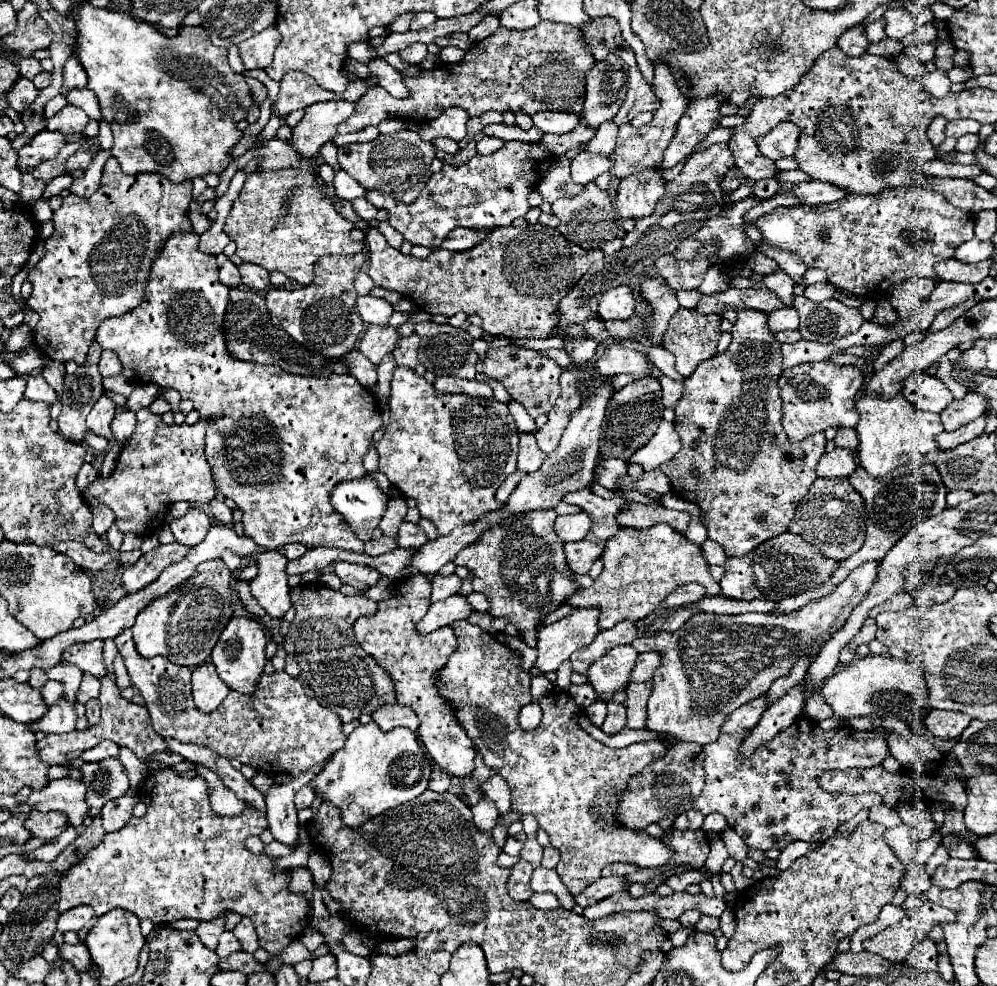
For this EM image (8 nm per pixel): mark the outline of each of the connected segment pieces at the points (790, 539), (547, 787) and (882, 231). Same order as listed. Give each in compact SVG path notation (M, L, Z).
M781 533L777 539L761 543L755 551L741 559L729 559L725 563L725 577L721 579L721 591L731 599L771 599L781 601L791 595L813 591L827 583L841 563L821 555L813 545L805 543L799 535Z
M469 621L453 623L459 647L449 657L449 663L439 673L439 691L443 699L451 701L451 707L459 715L459 723L465 727L469 739L477 753L481 753L485 765L499 773L511 787L511 811L517 811L521 817L533 815L539 823L539 829L547 831L551 845L561 853L557 873L573 897L585 891L591 883L601 877L601 869L609 863L635 863L637 867L663 867L673 857L673 849L663 841L647 835L639 829L629 829L617 825L617 805L621 795L625 795L629 779L645 769L649 763L659 761L667 745L663 741L641 741L623 749L611 749L595 741L587 731L581 729L579 717L583 709L577 707L573 697L567 691L559 691L559 697L543 697L539 705L543 709L543 719L533 735L525 733L519 727L519 709L531 703L529 683L531 673L521 667L521 657L501 645L491 633L483 631Z
M921 187L885 189L877 195L845 195L835 203L817 207L777 207L761 215L755 225L767 245L793 251L807 267L823 269L835 289L849 291L863 299L883 299L895 283L911 277L937 277L935 265L951 259L955 249L973 237L973 217L969 213L949 205L943 195Z

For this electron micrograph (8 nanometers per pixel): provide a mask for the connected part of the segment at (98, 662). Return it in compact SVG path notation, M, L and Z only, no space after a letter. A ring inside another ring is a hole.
M91 641L91 643L71 643L65 653L63 659L67 663L77 665L81 671L91 673L95 677L103 677L105 675L105 667L103 667L103 641Z

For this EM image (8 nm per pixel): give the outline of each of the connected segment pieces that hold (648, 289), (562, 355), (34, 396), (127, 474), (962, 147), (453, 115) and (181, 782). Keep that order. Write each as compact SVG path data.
M643 279L641 281L641 297L651 303L651 313L653 313L653 323L647 329L647 337L653 339L655 345L661 345L667 323L679 309L675 291L671 291L669 285L661 279Z
M545 349L545 351L539 351L539 355L541 355L541 357L549 357L549 359L553 359L553 361L562 368L574 364L571 357L569 357L565 351L560 349Z
M29 375L27 377L27 387L25 387L25 399L29 401L45 401L45 403L55 403L57 395L49 387L49 383L41 375Z
M147 407L137 411L137 427L133 437L123 445L115 471L105 479L97 475L93 483L83 489L85 503L91 509L93 501L107 505L115 513L115 525L121 533L149 535L165 523L167 507L175 501L209 503L217 489L213 485L211 469L203 455L205 447L205 421L195 425L167 425L161 415L151 413Z
M963 135L959 141L957 141L957 151L961 151L961 153L965 153L965 151L973 151L973 149L977 149L981 139L979 139L979 135Z
M457 107L445 109L437 119L423 123L417 133L423 141L435 141L439 137L449 137L453 141L461 141L465 137L467 119L469 119L469 115L465 115L465 111L461 111Z
M171 767L151 771L151 775L141 785L139 797L147 805L147 813L139 819L131 817L121 831L107 833L103 841L85 855L83 861L75 863L61 877L59 913L65 913L75 905L89 905L99 917L115 907L121 907L139 919L151 919L155 925L159 925L175 919L211 921L221 909L229 909L253 921L259 945L273 955L281 953L291 941L299 938L303 929L309 925L309 901L303 893L293 893L289 889L289 869L275 873L273 857L265 853L253 855L245 847L247 837L259 835L267 829L268 821L264 813L251 811L251 807L247 807L239 816L219 817L209 807L205 779L185 779Z

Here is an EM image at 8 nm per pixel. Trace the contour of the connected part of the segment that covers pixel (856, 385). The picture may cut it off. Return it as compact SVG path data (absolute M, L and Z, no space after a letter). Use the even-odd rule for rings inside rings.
M833 361L801 363L785 369L779 377L779 389L783 399L783 429L789 441L799 443L829 427L855 427L859 415L853 411L853 403L863 383L865 375L857 367L835 365Z

